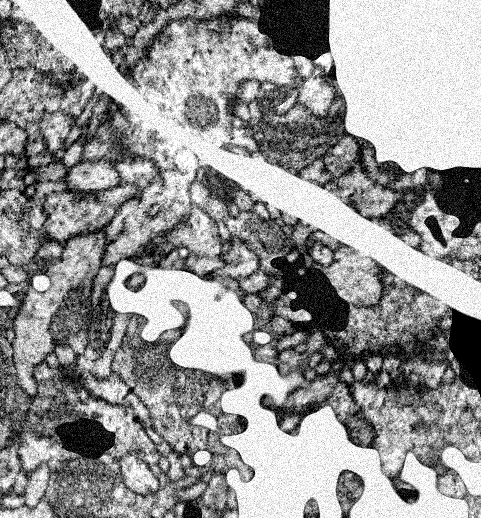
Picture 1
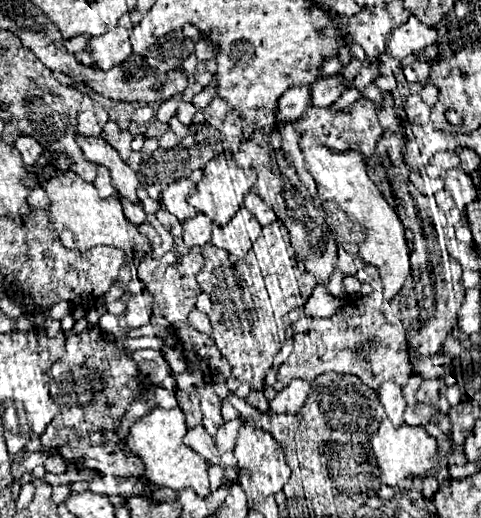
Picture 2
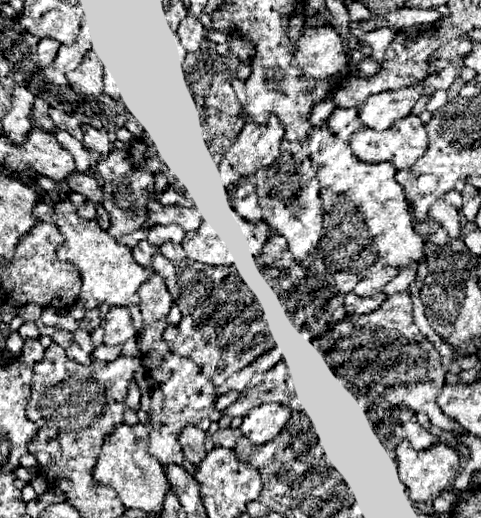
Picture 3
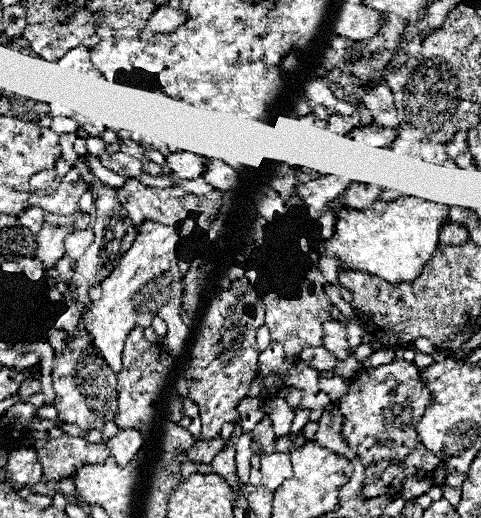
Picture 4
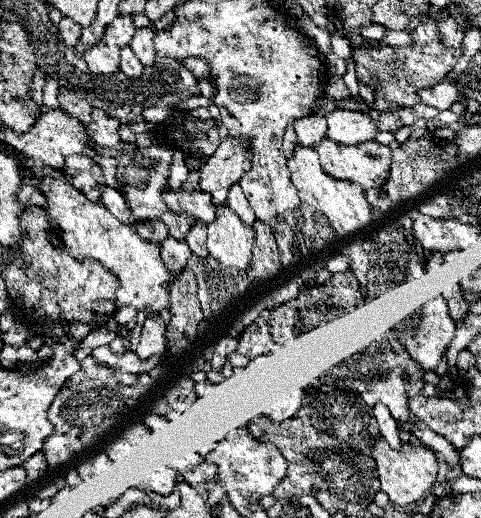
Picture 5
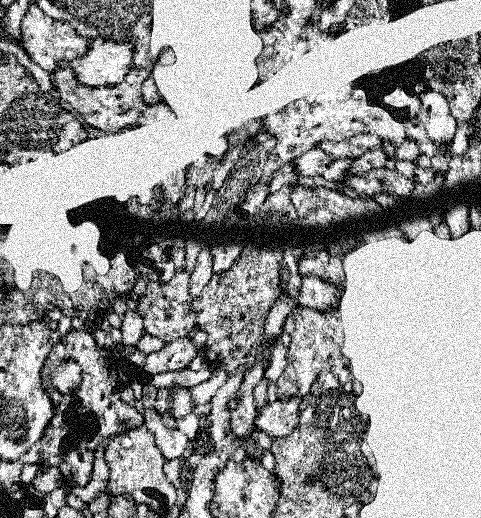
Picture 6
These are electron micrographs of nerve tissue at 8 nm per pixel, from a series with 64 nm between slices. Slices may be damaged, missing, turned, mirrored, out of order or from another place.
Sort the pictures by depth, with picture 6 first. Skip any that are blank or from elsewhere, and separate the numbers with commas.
6, 4, 2, 1, 5, 3

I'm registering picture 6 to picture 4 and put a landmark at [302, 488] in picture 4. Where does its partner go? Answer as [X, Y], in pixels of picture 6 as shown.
[145, 467]

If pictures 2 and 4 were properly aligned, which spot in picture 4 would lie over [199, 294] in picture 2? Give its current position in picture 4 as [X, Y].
[270, 321]

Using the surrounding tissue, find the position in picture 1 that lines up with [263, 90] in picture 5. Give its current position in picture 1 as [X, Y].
[185, 114]

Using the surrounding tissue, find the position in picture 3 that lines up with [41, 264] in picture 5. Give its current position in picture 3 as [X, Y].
[24, 262]

